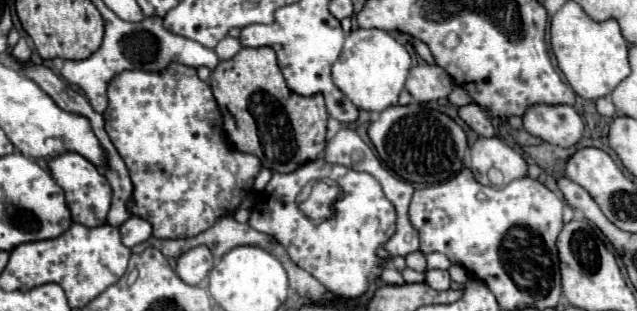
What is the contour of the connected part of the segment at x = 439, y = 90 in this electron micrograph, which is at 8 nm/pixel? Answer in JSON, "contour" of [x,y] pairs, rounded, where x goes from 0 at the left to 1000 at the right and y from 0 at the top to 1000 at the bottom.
{"contour":[[[653,209],[644,222],[637,254],[637,286],[656,331],[694,318],[710,293],[710,280],[713,260],[688,209]]]}

